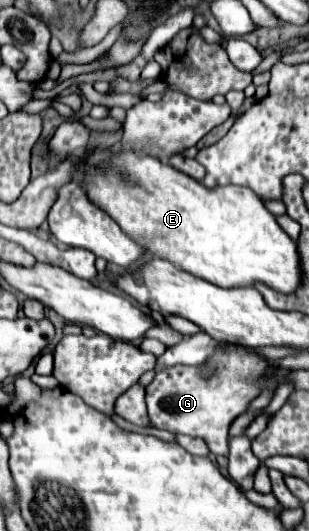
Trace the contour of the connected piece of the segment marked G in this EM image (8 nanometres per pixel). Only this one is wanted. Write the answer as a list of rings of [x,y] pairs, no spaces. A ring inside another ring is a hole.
[[[218,344],[216,352],[204,362],[214,370],[210,378],[204,378],[198,366],[170,366],[156,372],[154,380],[146,386],[148,416],[154,428],[162,428],[174,434],[188,434],[206,438],[210,452],[216,456],[228,456],[228,428],[232,420],[244,414],[250,402],[262,392],[270,372],[270,364],[254,350],[240,344]]]

